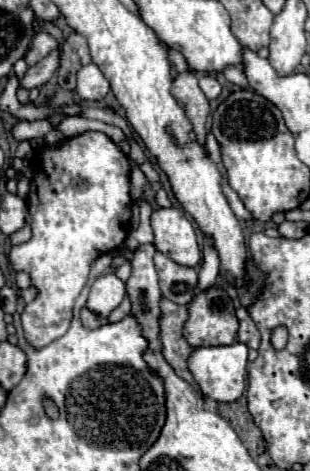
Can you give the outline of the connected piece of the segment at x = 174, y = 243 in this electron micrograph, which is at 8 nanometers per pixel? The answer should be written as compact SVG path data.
M155 209L151 215L151 229L155 233L157 251L185 267L197 267L201 263L197 235L183 209Z

